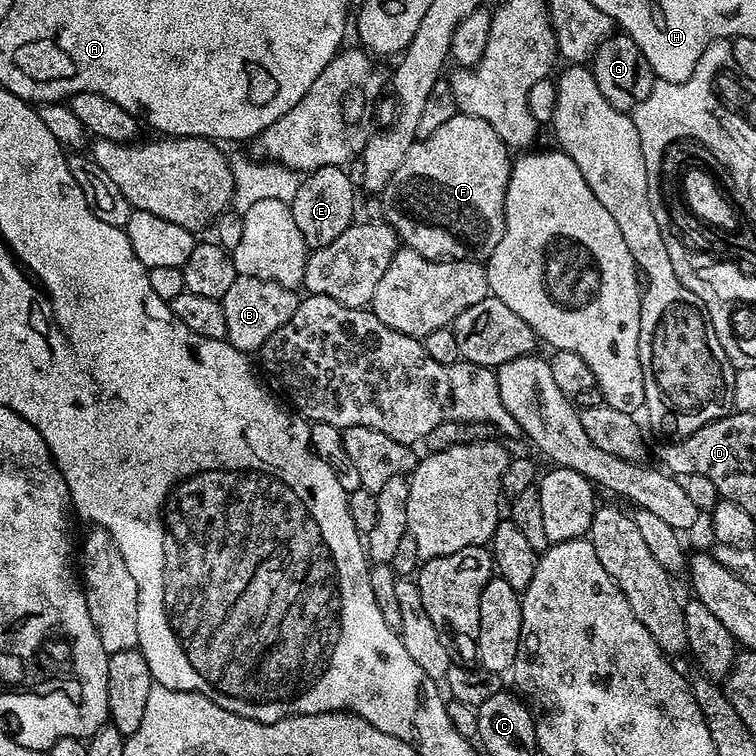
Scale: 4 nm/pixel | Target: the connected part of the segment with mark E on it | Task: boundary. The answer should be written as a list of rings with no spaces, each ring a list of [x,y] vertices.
[[[322,166],[318,170],[307,173],[298,186],[298,194],[294,194],[291,203],[294,222],[298,222],[298,230],[302,230],[302,238],[308,243],[309,249],[315,250],[322,246],[330,246],[330,242],[334,242],[338,234],[345,232],[354,223],[355,216],[352,215],[356,212],[357,185],[354,180],[354,185],[352,185],[351,178],[344,172],[347,171],[340,166]]]

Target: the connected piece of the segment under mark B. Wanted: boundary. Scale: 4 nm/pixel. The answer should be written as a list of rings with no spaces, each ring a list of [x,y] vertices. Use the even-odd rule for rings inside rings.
[[[237,275],[236,281],[230,285],[230,290],[226,290],[222,301],[226,314],[228,343],[245,354],[259,353],[267,339],[286,322],[290,322],[290,318],[294,318],[294,310],[298,310],[301,302],[301,297],[296,295],[293,289],[273,280]]]

